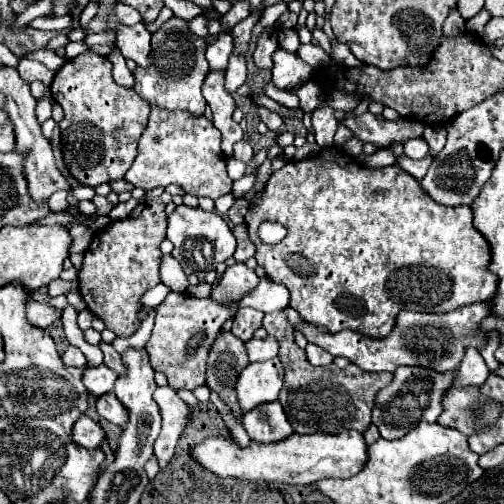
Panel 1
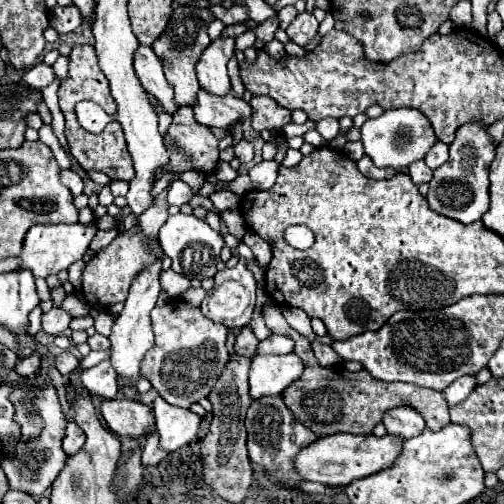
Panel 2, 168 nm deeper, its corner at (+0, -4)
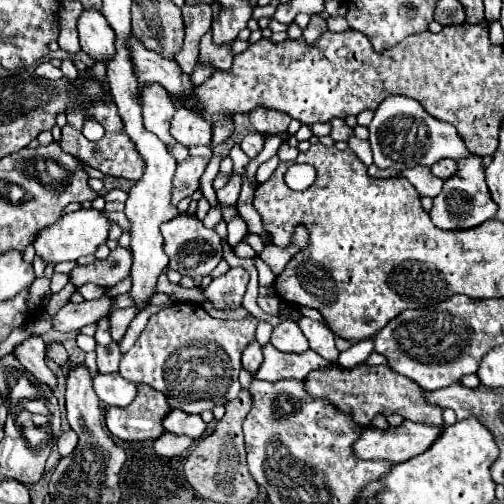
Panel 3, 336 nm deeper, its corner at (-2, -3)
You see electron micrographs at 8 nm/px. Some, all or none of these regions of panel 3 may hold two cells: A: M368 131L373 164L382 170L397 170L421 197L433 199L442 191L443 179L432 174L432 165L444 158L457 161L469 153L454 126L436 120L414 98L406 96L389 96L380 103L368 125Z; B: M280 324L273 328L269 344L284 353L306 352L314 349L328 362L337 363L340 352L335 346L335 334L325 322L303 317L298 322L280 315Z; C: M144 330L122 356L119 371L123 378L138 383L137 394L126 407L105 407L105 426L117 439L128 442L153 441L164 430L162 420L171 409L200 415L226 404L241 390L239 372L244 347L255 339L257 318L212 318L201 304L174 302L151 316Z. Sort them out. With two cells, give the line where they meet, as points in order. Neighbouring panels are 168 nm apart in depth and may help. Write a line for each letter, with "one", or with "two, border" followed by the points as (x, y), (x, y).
A: two, border (430, 167), (428, 165), (416, 164), (406, 168), (400, 174)
B: two, border (297, 322), (301, 333), (307, 339), (309, 348)
C: two, border (138, 384), (145, 383), (159, 392), (167, 401), (170, 409)

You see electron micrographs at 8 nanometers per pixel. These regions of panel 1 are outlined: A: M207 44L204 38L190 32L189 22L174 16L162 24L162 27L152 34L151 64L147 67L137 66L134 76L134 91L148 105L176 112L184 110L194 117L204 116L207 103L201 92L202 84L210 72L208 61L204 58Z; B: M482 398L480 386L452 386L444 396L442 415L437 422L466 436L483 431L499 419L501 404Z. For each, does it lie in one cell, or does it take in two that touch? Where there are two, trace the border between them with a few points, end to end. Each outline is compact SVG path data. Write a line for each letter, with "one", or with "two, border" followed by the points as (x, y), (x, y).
A: one
B: one

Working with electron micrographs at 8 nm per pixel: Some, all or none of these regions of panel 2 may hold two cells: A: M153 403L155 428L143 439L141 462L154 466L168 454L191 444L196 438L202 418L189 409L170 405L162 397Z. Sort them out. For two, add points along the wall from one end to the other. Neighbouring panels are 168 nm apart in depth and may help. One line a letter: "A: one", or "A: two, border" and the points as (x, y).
A: two, border (154, 428), (158, 435), (159, 445), (170, 452)

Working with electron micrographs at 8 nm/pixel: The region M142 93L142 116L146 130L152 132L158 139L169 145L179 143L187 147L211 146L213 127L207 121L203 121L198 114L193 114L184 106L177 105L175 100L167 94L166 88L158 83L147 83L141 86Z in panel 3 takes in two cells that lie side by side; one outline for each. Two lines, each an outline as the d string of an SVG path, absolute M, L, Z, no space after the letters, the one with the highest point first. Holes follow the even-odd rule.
M158 83L141 86L141 93L142 116L146 130L165 142L166 147L175 145L176 141L169 128L178 107L177 103L167 94L166 88Z
M181 105L177 107L175 116L172 117L169 132L177 143L187 147L208 147L212 144L212 125Z

